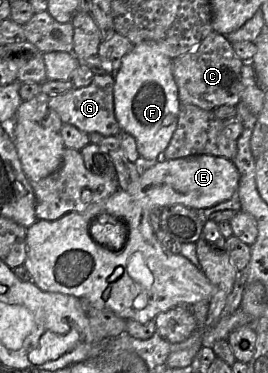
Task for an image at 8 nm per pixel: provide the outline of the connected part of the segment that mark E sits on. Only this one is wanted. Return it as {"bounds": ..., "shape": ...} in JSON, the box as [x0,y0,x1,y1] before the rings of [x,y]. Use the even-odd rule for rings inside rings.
{"bounds":[23,154,238,324],"shape":[[[202,154],[157,162],[140,175],[135,192],[118,189],[84,212],[70,212],[54,221],[38,219],[26,229],[27,253],[23,266],[32,276],[36,286],[43,291],[72,295],[96,309],[109,310],[125,320],[136,320],[143,324],[173,307],[190,307],[201,301],[209,301],[214,290],[211,282],[201,268],[196,267],[189,259],[163,248],[151,228],[149,213],[154,208],[169,205],[184,205],[192,209],[212,207],[234,196],[238,183],[237,167],[230,159],[224,157]],[[103,214],[120,218],[127,227],[126,241],[120,249],[115,249],[116,246],[108,234],[94,228],[100,220],[99,216]]]}

